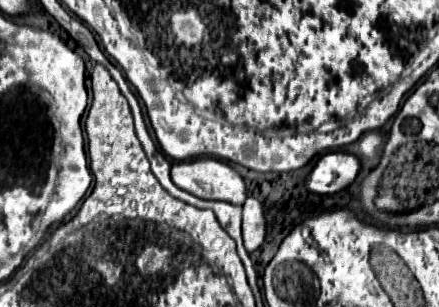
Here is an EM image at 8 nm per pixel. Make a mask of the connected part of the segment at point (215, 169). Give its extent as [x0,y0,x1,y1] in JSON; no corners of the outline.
[171,157,245,205]

